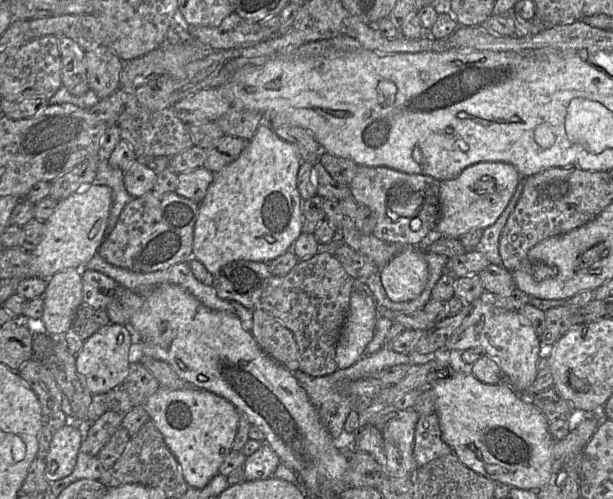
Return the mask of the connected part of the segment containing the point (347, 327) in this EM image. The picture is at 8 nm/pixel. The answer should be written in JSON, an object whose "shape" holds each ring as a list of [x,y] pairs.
{"shape":[[[353,290],[349,311],[336,346],[339,369],[349,368],[361,359],[374,337],[378,318],[374,297],[370,293]]]}

